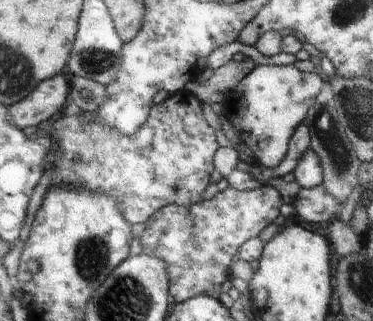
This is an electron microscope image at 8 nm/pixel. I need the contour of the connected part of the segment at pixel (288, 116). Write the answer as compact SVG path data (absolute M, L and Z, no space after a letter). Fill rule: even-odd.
M295 64L255 65L233 91L224 93L222 112L238 130L256 163L269 169L276 168L288 154L294 132L305 122L326 81L319 70L300 71Z

